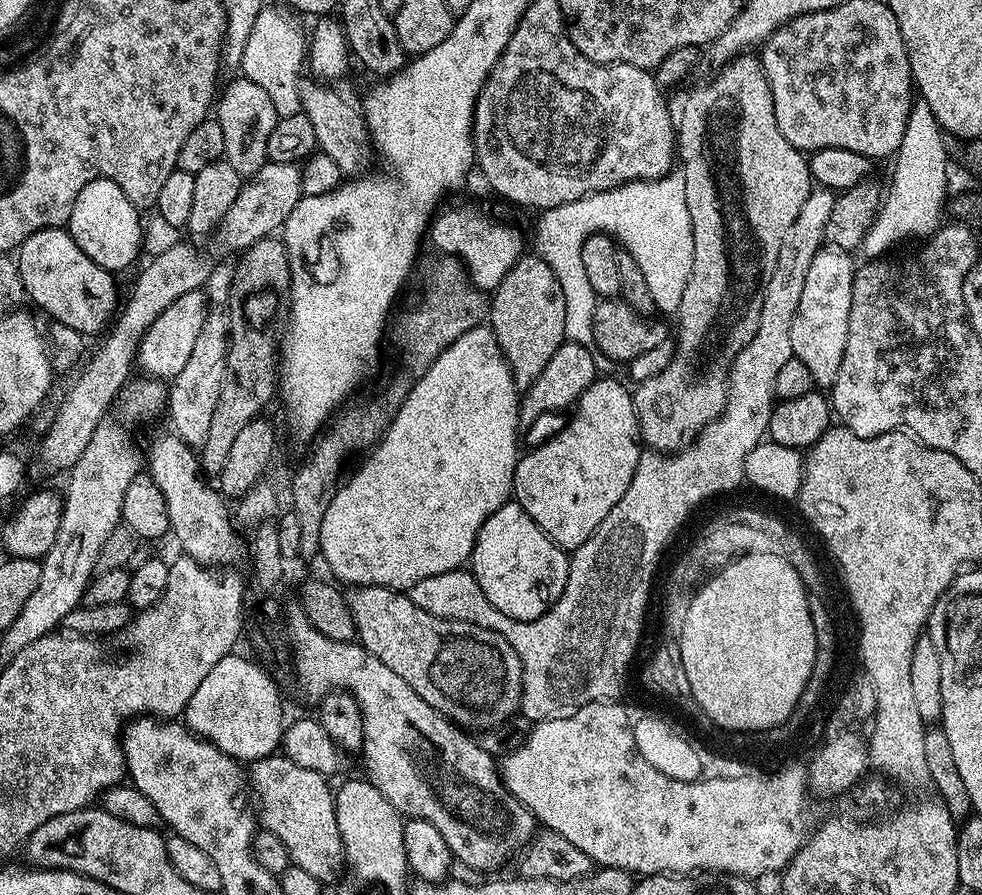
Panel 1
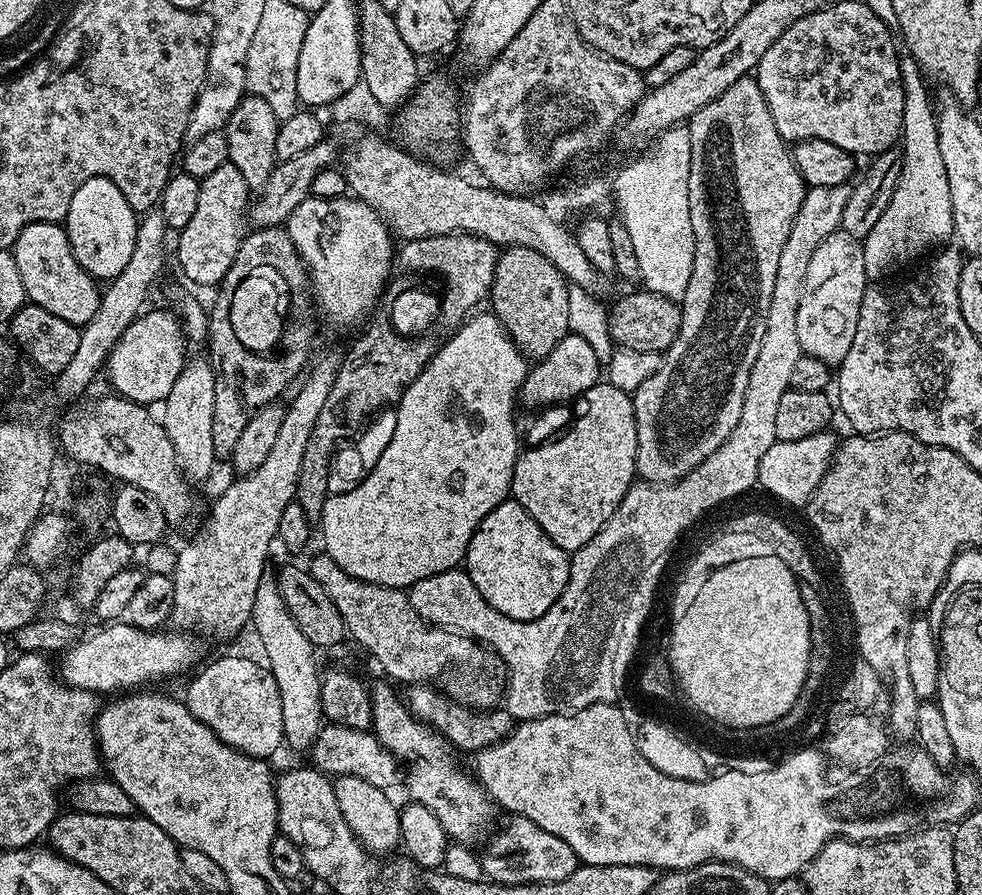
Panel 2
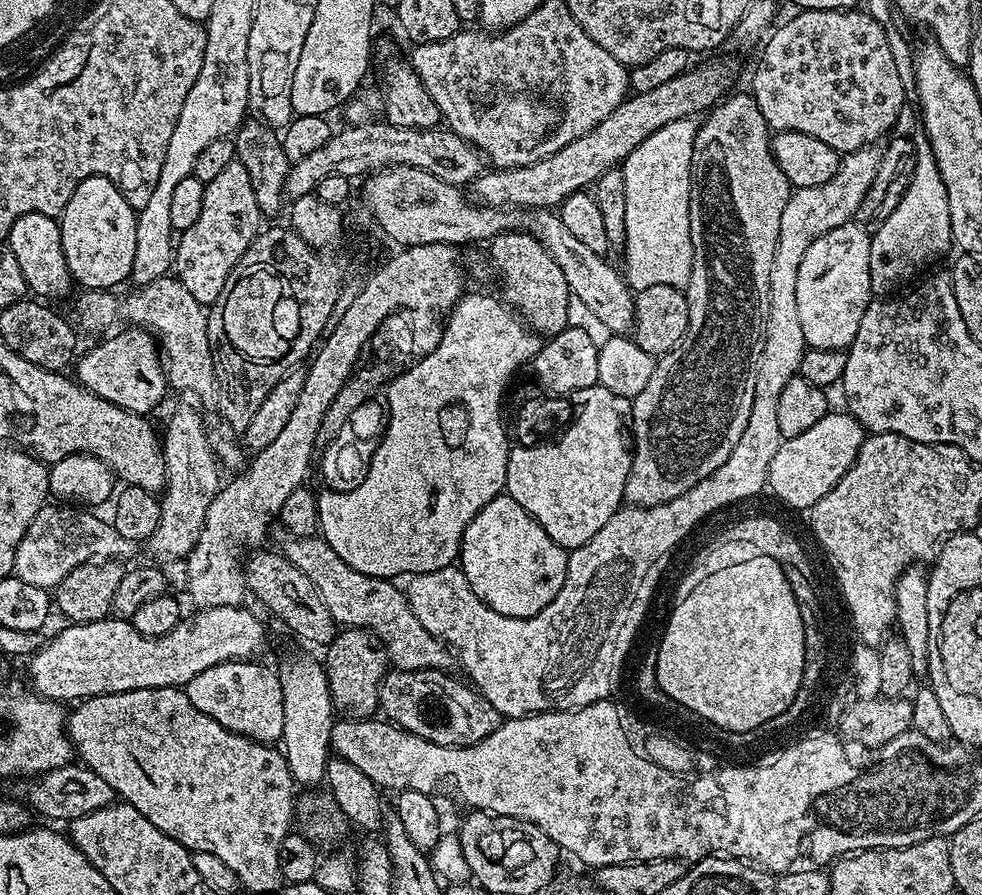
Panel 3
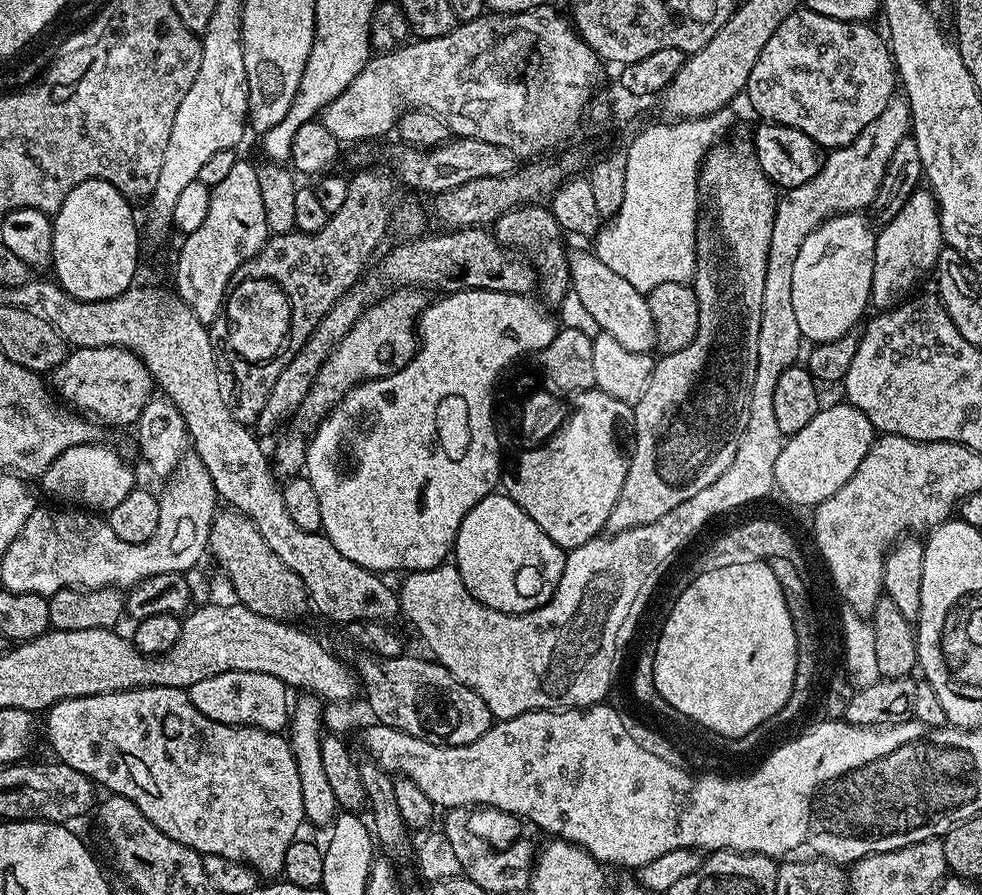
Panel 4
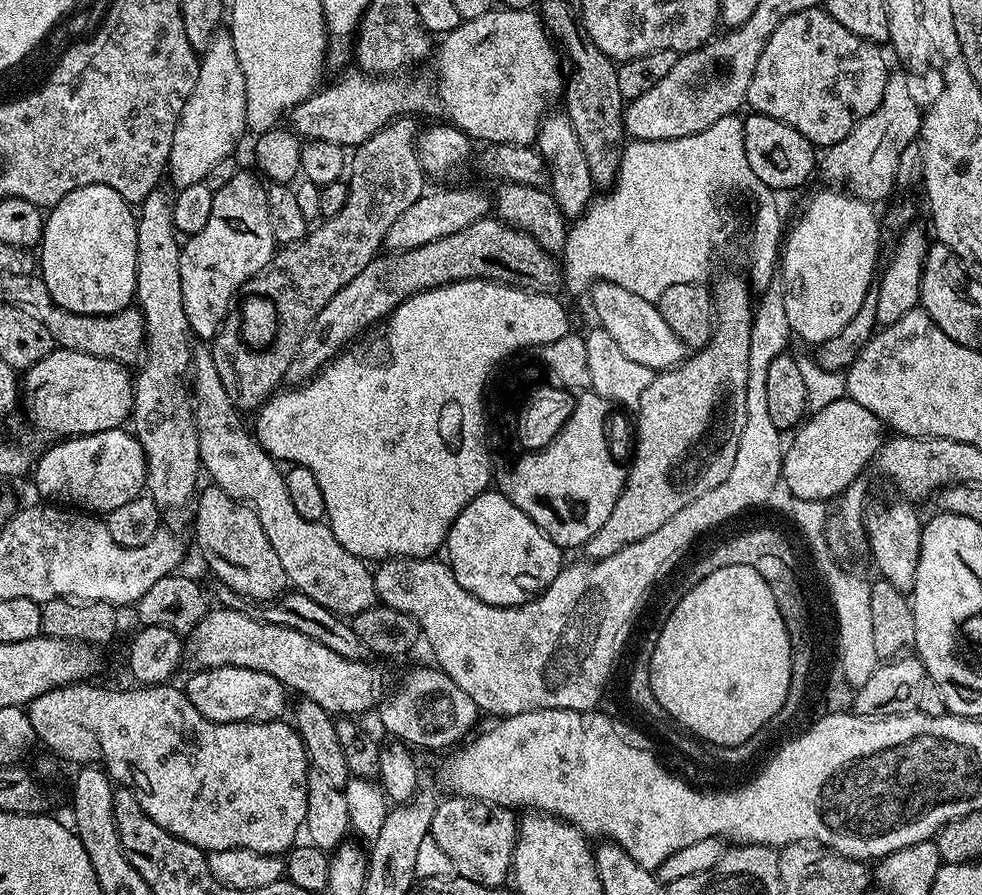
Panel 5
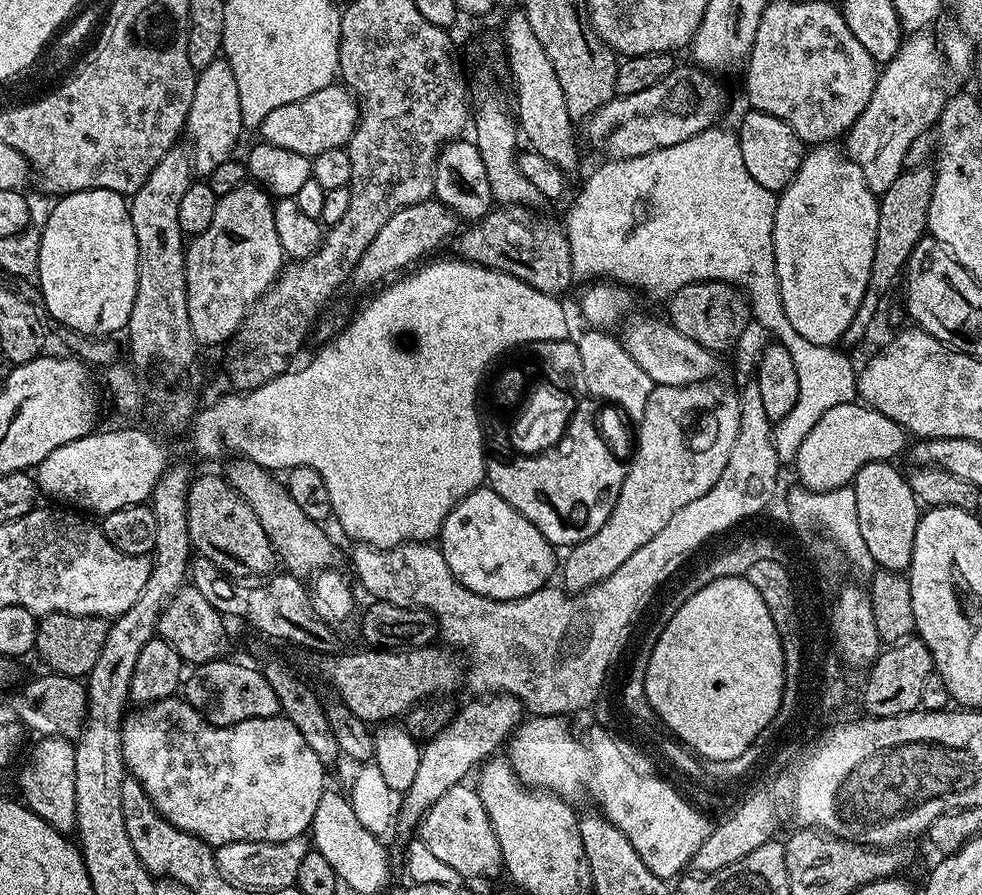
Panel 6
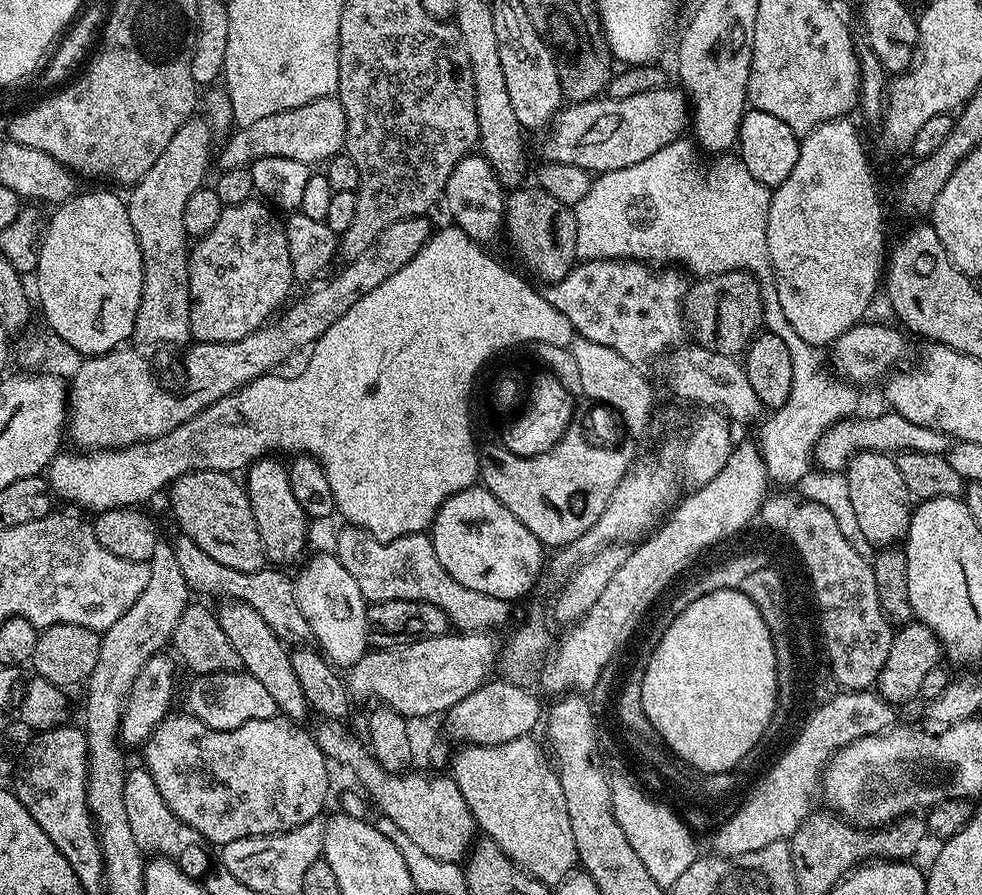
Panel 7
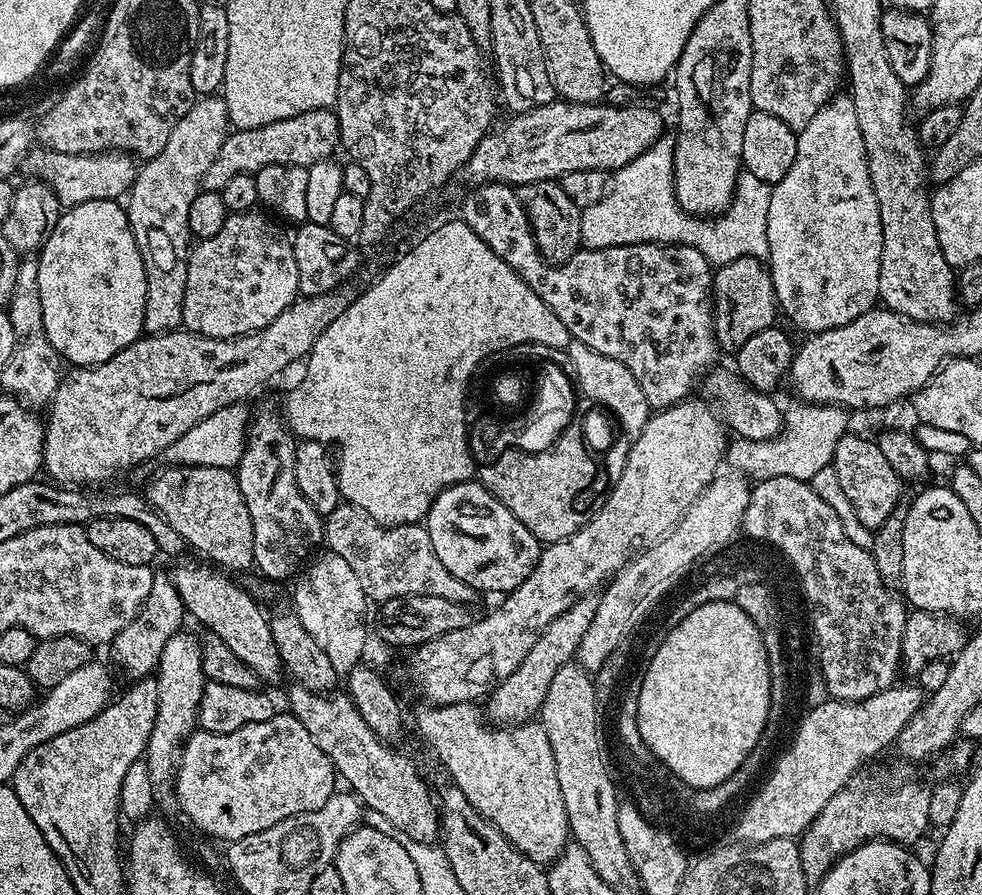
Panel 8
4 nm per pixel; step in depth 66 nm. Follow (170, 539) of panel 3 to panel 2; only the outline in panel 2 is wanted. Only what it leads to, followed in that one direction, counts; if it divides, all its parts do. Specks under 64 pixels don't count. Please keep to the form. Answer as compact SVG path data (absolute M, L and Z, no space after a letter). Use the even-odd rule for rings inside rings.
M207 359L192 360L185 363L182 374L178 374L178 382L174 382L170 394L162 402L163 414L160 414L160 421L166 430L167 437L170 438L174 446L179 468L189 483L198 484L204 481L212 472L214 462L217 461L217 454L213 444L213 422L214 422L214 397L216 395L216 370Z

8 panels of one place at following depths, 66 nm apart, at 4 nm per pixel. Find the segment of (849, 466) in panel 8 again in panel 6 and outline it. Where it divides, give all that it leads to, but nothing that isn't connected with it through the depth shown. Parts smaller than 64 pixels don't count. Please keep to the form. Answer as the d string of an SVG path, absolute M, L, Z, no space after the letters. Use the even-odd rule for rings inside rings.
M887 460L871 461L858 470L851 482L857 502L858 525L863 541L874 558L877 569L903 573L912 564L914 534L922 515L922 506L910 490L908 477Z

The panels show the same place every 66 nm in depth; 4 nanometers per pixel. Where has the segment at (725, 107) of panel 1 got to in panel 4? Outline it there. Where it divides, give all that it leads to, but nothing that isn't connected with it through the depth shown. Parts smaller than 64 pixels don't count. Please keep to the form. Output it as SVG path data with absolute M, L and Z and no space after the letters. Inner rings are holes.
M751 139L736 140L733 144L717 142L709 148L700 163L700 173L696 179L696 199L698 201L698 215L696 218L696 274L694 287L698 298L698 334L694 334L694 342L677 352L661 355L652 365L650 386L646 386L646 394L634 406L636 412L636 449L630 452L630 463L626 482L622 482L622 494L618 502L614 502L614 510L610 510L610 518L606 525L609 533L630 530L634 526L646 526L658 522L662 514L670 514L674 506L682 506L686 498L694 498L710 482L714 482L730 466L738 450L738 442L748 425L750 418L750 398L754 390L754 374L758 370L758 334L762 330L762 289L766 286L766 258L770 254L770 230L774 230L774 214L778 199L777 185L766 176L762 166L758 166L756 153L752 150Z

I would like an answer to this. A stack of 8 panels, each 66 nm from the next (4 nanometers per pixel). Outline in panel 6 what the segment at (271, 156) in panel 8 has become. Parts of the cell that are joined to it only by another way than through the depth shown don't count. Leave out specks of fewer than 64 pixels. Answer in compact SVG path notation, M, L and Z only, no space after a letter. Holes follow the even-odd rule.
M333 82L322 90L314 90L314 94L306 98L298 98L298 102L289 102L287 106L278 106L278 110L270 110L260 123L258 135L265 144L311 158L322 154L322 150L345 147L359 120L360 106L356 97L343 83Z

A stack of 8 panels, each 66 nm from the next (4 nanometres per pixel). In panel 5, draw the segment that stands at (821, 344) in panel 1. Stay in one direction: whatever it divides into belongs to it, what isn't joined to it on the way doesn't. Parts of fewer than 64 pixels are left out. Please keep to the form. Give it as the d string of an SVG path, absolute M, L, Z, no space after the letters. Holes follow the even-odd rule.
M844 190L836 191L840 192L816 192L809 198L800 221L793 228L791 226L787 229L782 255L778 260L782 278L784 274L782 291L786 302L786 318L790 318L793 333L812 346L819 346L845 329L847 322L862 305L867 288L873 284L878 272L876 255L880 252L880 232L882 233L878 212L876 216L872 209L875 207L859 196Z

